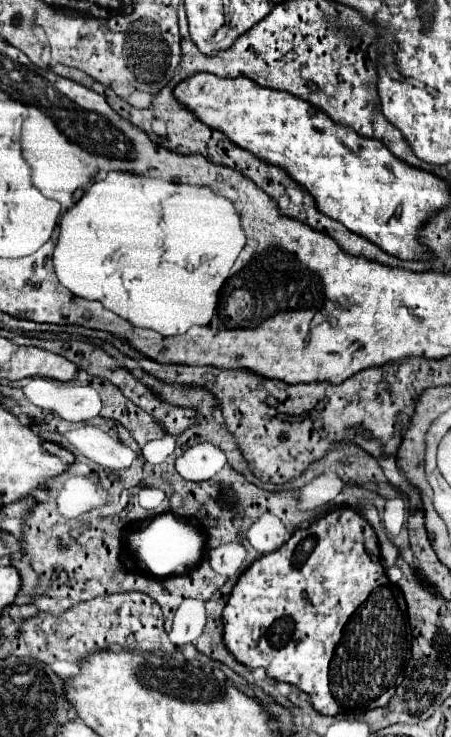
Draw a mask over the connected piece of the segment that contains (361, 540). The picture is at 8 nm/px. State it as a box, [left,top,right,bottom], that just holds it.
[223,507,411,715]

